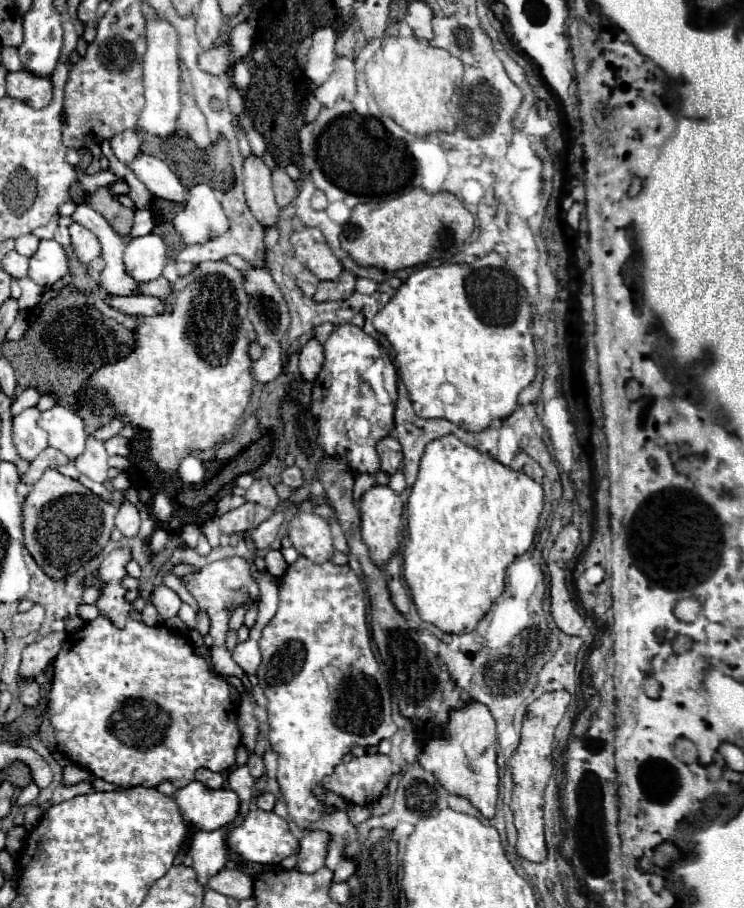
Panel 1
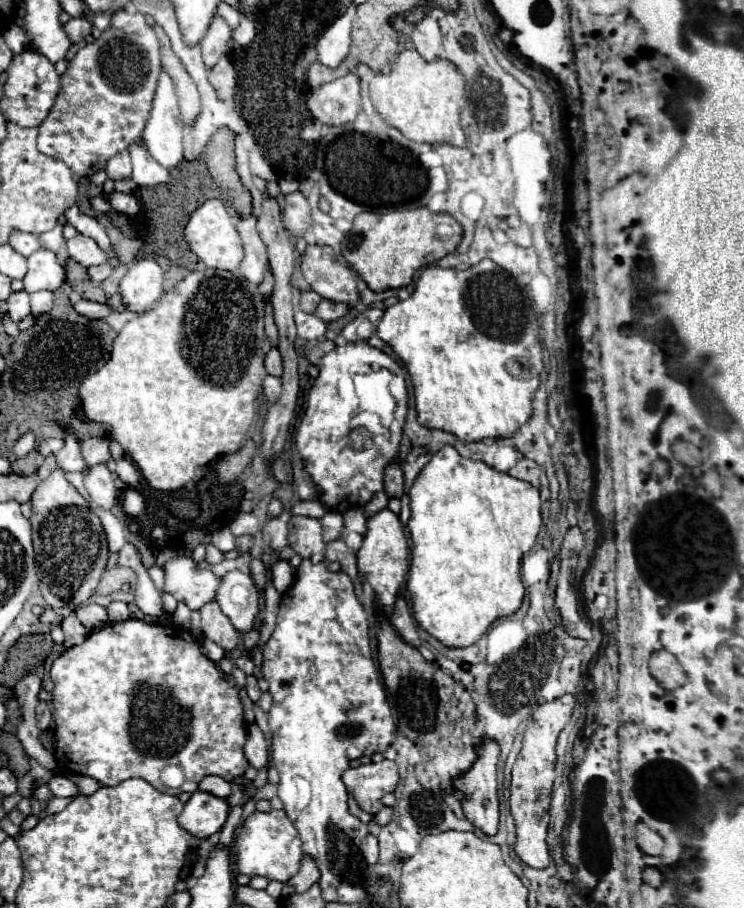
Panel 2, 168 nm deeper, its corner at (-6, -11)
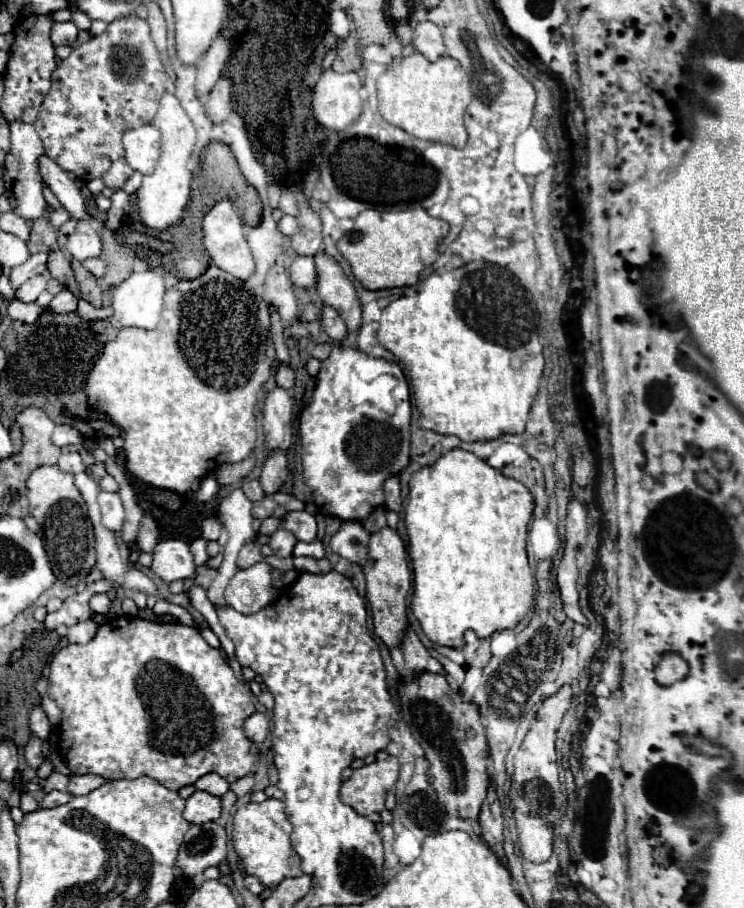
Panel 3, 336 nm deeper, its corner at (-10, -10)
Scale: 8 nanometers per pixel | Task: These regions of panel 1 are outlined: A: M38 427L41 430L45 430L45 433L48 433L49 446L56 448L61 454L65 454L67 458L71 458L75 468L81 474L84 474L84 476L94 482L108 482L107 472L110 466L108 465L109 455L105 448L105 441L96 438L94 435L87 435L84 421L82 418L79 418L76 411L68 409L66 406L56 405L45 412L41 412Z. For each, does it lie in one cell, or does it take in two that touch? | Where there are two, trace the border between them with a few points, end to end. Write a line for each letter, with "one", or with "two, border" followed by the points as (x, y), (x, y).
A: two, border (87, 435), (84, 448), (75, 458), (75, 461)

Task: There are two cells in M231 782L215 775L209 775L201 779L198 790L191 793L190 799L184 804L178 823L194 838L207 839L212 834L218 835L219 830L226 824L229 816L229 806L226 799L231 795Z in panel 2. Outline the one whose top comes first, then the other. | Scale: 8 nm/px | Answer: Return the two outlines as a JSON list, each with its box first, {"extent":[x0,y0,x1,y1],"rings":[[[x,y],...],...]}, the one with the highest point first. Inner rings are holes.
[{"extent":[198,775,231,799],"rings":[[[209,775],[201,779],[198,790],[211,793],[220,799],[227,799],[231,795],[231,782],[215,775]]]},{"extent":[177,790,229,839],"rings":[[[196,790],[184,804],[177,817],[178,823],[194,838],[207,839],[212,834],[218,835],[229,816],[228,804],[225,799]]]}]

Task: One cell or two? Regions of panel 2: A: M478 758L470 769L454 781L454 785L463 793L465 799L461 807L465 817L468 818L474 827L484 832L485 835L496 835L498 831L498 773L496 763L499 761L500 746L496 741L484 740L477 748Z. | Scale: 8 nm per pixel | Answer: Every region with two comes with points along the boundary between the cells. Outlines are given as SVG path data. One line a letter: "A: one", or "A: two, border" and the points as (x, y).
A: one

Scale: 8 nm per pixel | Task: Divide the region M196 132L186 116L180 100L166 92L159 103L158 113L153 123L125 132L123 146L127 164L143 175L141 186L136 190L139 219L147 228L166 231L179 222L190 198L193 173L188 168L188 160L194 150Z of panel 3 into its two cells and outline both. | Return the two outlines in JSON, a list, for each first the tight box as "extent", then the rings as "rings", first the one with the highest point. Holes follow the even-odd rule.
[{"extent":[136,92,196,231],"rings":[[[166,92],[159,103],[158,113],[153,120],[153,126],[161,134],[161,151],[158,163],[152,174],[143,175],[141,186],[136,190],[139,219],[147,228],[155,231],[166,231],[166,228],[173,227],[179,222],[190,198],[190,185],[193,173],[188,168],[188,160],[194,150],[194,140],[196,132],[186,116],[180,100],[172,94]]]},{"extent":[123,123,161,175],"rings":[[[150,123],[125,132],[123,146],[127,164],[142,175],[152,174],[161,151],[161,134]]]}]

